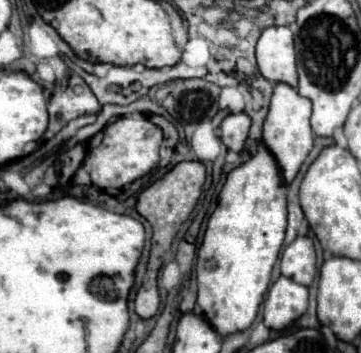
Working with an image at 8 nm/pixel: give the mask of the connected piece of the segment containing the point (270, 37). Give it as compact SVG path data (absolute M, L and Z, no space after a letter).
M267 27L261 31L257 43L257 63L267 81L297 87L295 47L289 27Z

